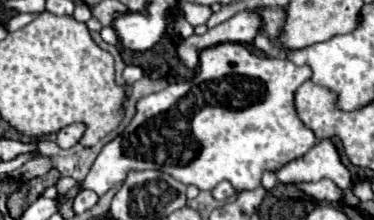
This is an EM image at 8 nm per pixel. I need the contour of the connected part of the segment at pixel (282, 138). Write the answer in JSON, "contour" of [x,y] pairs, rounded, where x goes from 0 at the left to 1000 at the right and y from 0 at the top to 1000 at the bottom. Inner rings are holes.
{"contour":[[[604,191],[604,200],[583,200],[583,209],[567,209],[567,218],[551,218],[551,227],[535,236],[535,318],[529,318],[529,336],[524,336],[513,364],[481,373],[481,382],[455,382],[455,391],[439,400],[433,418],[396,427],[396,436],[385,436],[385,445],[374,445],[374,455],[364,464],[364,518],[358,518],[358,536],[353,536],[348,564],[326,591],[326,609],[316,609],[305,636],[294,636],[294,645],[267,682],[262,718],[251,727],[246,773],[235,782],[230,818],[219,827],[219,855],[251,864],[262,891],[273,891],[273,882],[289,873],[299,845],[326,836],[332,809],[337,809],[337,791],[342,791],[348,773],[396,773],[396,764],[444,782],[444,791],[465,800],[471,818],[481,818],[487,836],[513,836],[513,845],[524,845],[524,855],[535,855],[535,864],[572,864],[578,836],[588,836],[594,818],[615,818],[620,845],[626,845],[636,873],[642,873],[642,864],[684,855],[684,845],[695,845],[695,809],[701,809],[701,791],[706,791],[711,773],[727,773],[727,782],[749,773],[749,764],[754,764],[759,745],[770,745],[775,727],[791,727],[791,718],[813,709],[813,700],[845,655],[845,627],[840,627],[834,591],[824,591],[824,582],[802,555],[802,536],[791,527],[791,500],[786,500],[786,418],[791,418],[791,400],[797,400],[802,382],[813,382],[829,345],[834,345],[834,318],[829,318],[824,300],[791,300],[791,291],[781,291],[770,264],[684,255],[684,245],[668,236],[652,200]],[[588,455],[610,455],[610,464],[615,464],[615,455],[631,455],[631,464],[642,464],[642,473],[636,473],[636,482],[626,482],[626,473],[588,473]]]}

